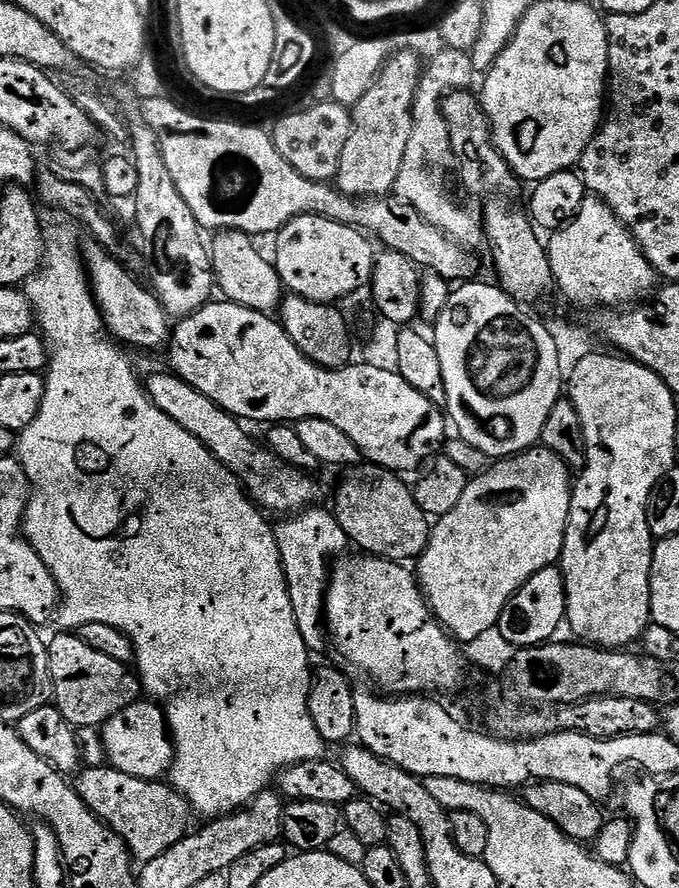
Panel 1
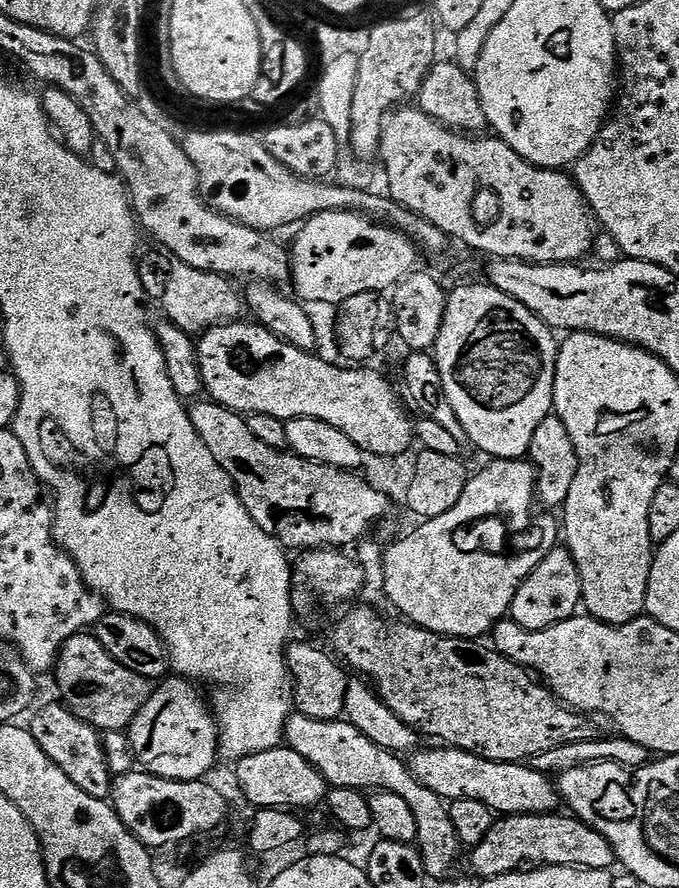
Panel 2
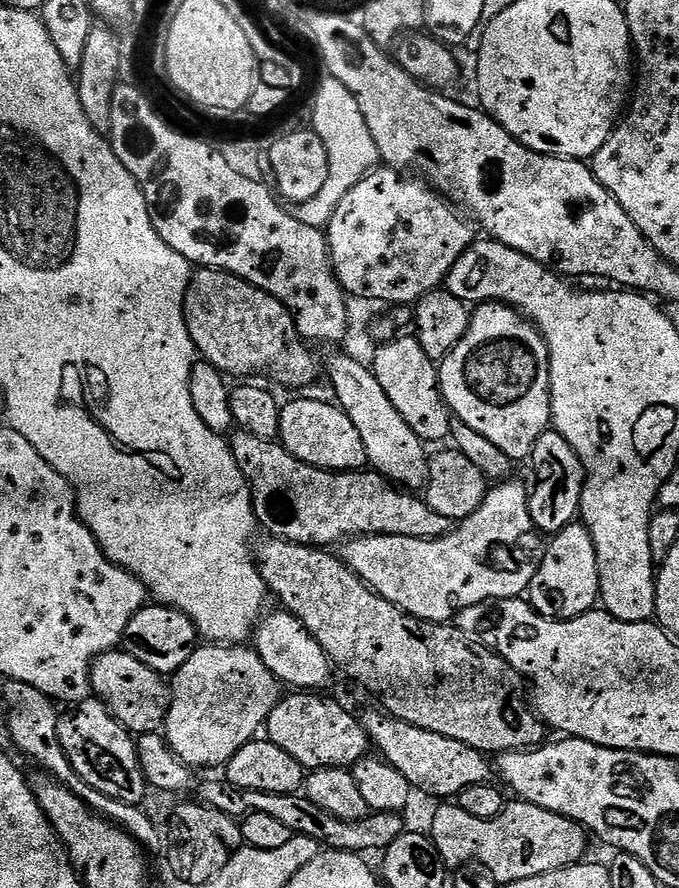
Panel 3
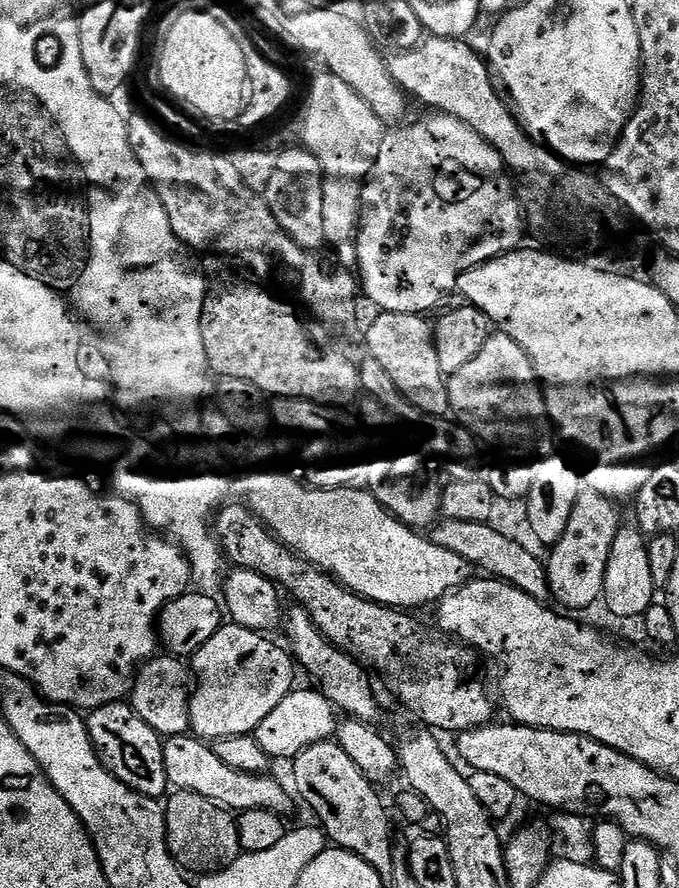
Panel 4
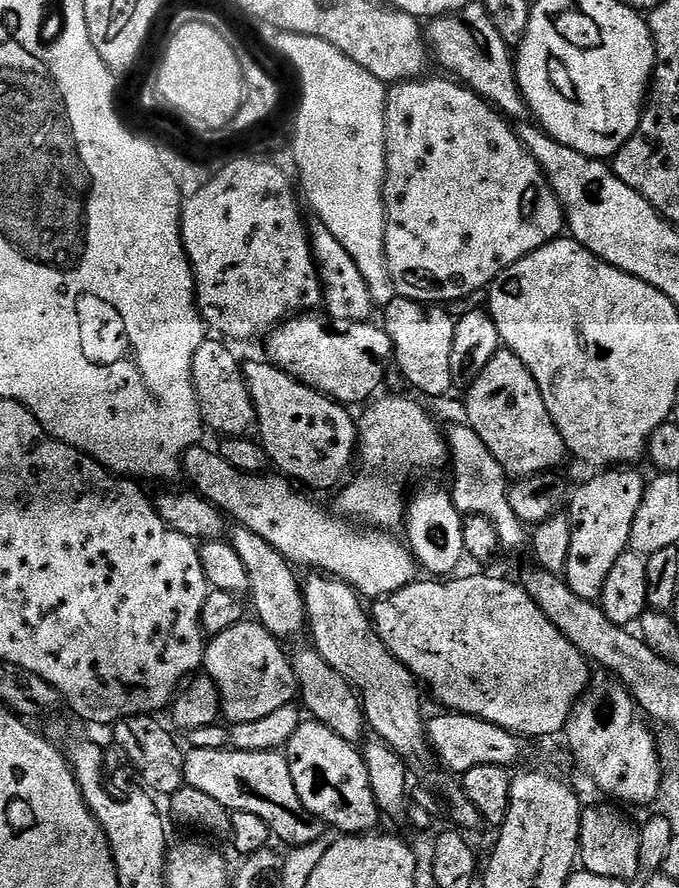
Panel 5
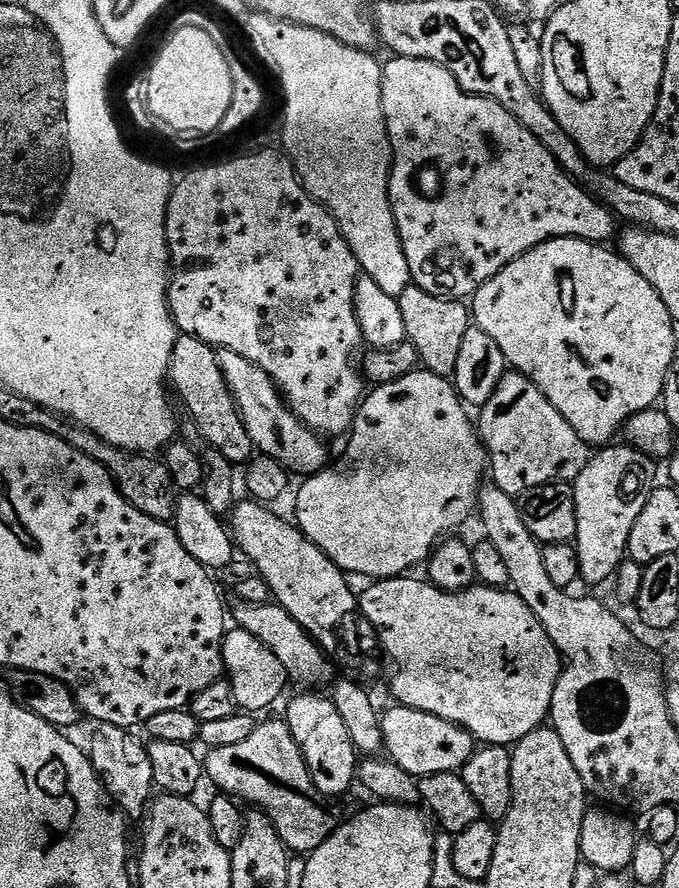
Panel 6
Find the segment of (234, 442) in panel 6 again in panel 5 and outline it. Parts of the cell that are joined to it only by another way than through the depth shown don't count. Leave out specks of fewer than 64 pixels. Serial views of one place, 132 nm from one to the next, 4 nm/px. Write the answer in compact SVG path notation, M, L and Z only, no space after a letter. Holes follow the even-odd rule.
M205 338L202 346L198 346L198 350L194 354L194 362L192 363L192 385L196 391L196 405L200 411L201 421L205 425L208 424L219 435L224 438L244 438L249 435L248 431L256 428L256 411L254 410L254 402L250 398L250 390L244 381L244 370L241 361L236 361L236 356L227 348L229 345L220 338Z

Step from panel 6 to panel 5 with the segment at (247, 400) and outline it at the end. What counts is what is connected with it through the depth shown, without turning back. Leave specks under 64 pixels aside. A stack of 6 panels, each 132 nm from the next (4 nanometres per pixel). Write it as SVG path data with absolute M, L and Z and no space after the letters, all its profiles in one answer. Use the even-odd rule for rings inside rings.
M267 359L245 363L243 370L244 381L250 390L250 398L256 411L256 428L260 432L258 440L263 444L269 461L273 465L277 464L281 468L277 469L293 481L301 480L312 488L335 489L349 475L358 452L358 424L354 416L348 413L351 411L315 388L309 388L300 380L295 380L289 372L283 372Z

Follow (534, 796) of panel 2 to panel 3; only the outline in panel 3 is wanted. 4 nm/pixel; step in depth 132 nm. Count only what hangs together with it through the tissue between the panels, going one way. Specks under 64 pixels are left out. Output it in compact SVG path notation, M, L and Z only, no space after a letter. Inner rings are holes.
M383 710L377 712L368 712L362 716L364 729L368 732L368 739L371 747L376 748L381 757L387 760L390 766L394 766L394 770L398 770L398 774L402 774L402 778L406 778L406 782L410 782L417 789L420 788L424 792L429 792L432 796L440 796L436 798L456 798L459 797L462 790L466 790L475 784L489 783L488 768L490 772L490 764L486 761L485 753L474 750L470 746L466 746L462 742L454 742L454 738L446 738L442 734L434 734L430 730L422 730L413 724L407 724L404 720L397 720L395 716L389 716Z

